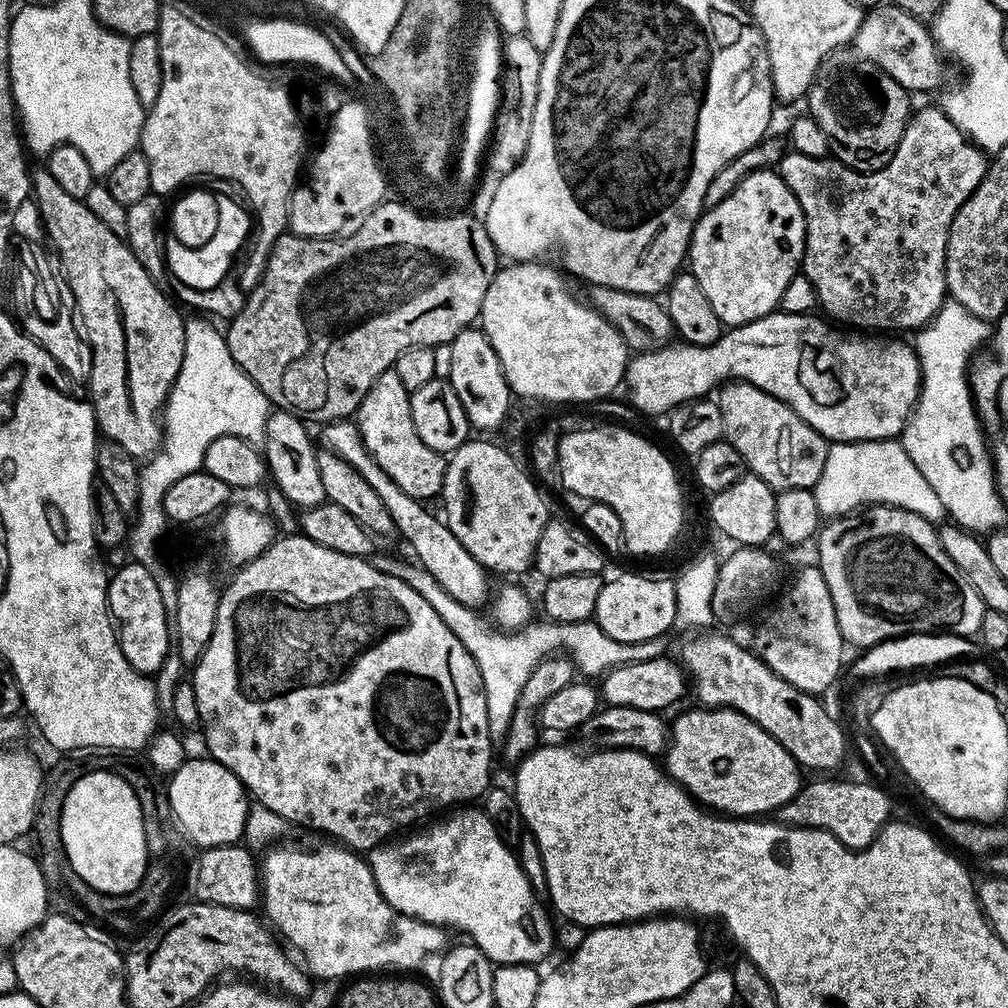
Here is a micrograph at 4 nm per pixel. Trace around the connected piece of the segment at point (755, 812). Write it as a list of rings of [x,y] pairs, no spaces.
[[[695,707],[682,713],[676,721],[671,721],[670,739],[662,756],[662,764],[668,775],[686,789],[697,804],[732,818],[756,818],[761,814],[775,813],[777,808],[790,802],[790,798],[800,792],[800,765],[778,741],[762,730],[762,726],[733,708]]]

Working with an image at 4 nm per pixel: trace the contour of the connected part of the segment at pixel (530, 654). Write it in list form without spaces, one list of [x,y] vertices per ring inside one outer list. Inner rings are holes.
[[[433,583],[430,588],[430,599],[438,618],[454,630],[458,642],[466,646],[470,658],[478,666],[482,674],[482,686],[486,694],[486,714],[488,715],[488,733],[493,741],[503,741],[512,712],[516,709],[518,698],[522,694],[522,686],[526,686],[526,678],[534,674],[534,666],[538,666],[549,656],[559,650],[572,661],[575,671],[581,677],[603,677],[604,673],[623,664],[633,664],[639,660],[653,660],[655,656],[665,655],[663,639],[647,640],[641,644],[627,644],[610,638],[596,624],[595,619],[574,622],[573,624],[557,624],[555,622],[533,622],[520,629],[519,632],[503,632],[493,630],[487,619],[479,615],[477,609],[467,608],[462,602],[450,598],[442,586]]]

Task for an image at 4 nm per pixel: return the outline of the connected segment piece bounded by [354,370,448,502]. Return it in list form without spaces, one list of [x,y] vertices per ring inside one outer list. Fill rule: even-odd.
[[[395,370],[383,372],[378,382],[370,386],[366,398],[362,398],[360,409],[355,414],[354,423],[360,429],[366,450],[372,455],[374,462],[378,462],[378,466],[390,476],[390,482],[394,482],[394,486],[400,487],[402,494],[410,494],[410,498],[421,502],[429,502],[428,500],[435,496],[437,499],[443,493],[444,475],[448,465],[445,453],[430,450],[430,446],[426,446],[426,442],[418,438],[418,430],[414,430],[414,418],[410,418],[410,393],[406,386],[402,386]]]

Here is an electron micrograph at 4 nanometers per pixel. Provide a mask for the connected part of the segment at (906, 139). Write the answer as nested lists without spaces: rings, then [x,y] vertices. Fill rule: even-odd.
[[[940,106],[924,108],[921,112],[913,111],[911,113],[906,130],[902,134],[902,142],[898,142],[898,150],[892,155],[890,162],[876,172],[856,172],[853,168],[847,168],[845,164],[841,164],[835,158],[822,156],[810,158],[801,152],[785,151],[783,156],[780,157],[778,171],[782,182],[786,182],[786,186],[794,194],[794,198],[798,198],[798,206],[802,206],[804,225],[806,226],[802,275],[808,279],[810,286],[814,286],[816,303],[821,309],[824,307],[825,314],[823,313],[823,315],[825,317],[833,316],[833,318],[828,318],[835,321],[837,325],[847,326],[852,330],[883,330],[888,334],[908,334],[904,332],[910,331],[909,333],[911,333],[913,330],[919,330],[925,324],[931,322],[946,299],[944,263],[948,253],[946,242],[950,234],[950,226],[956,221],[958,210],[971,198],[974,190],[987,174],[989,163],[989,157],[977,148],[969,137],[964,135],[964,131],[944,113],[943,107]]]

